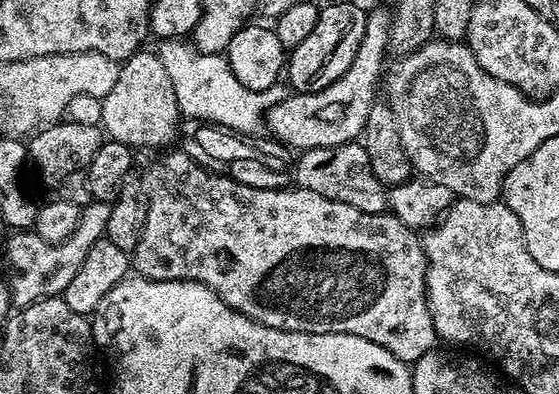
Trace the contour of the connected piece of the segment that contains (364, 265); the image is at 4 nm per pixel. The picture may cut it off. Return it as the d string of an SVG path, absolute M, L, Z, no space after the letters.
M166 151L150 165L147 173L141 174L142 186L146 188L146 218L144 231L140 235L140 243L136 243L132 254L132 269L139 277L147 281L199 281L207 285L228 307L242 313L248 319L260 323L264 327L276 327L280 331L296 331L297 333L343 333L356 335L360 339L368 339L384 351L396 355L396 359L413 363L420 360L425 353L435 348L434 341L439 340L434 329L434 320L430 314L430 304L426 298L426 253L422 249L422 237L413 229L409 229L400 219L385 213L365 213L348 203L340 203L332 199L324 199L324 195L316 195L316 191L308 191L301 187L285 189L261 189L248 187L244 183L236 183L232 179L208 171L194 162L187 153Z

